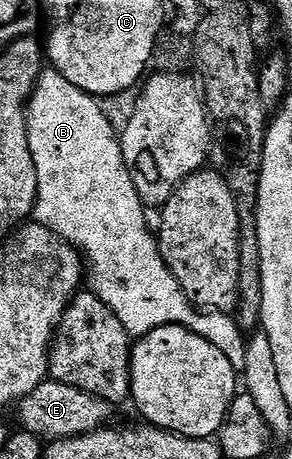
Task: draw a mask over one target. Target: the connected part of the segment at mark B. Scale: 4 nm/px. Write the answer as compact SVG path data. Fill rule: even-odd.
M44 70L35 82L35 92L27 104L27 132L29 149L37 169L37 197L33 212L34 222L42 223L56 231L67 242L79 248L84 260L89 264L89 275L95 278L93 290L104 299L115 315L125 325L128 335L142 337L153 329L177 323L198 332L229 357L237 369L245 365L248 340L244 328L223 309L200 309L193 305L179 276L161 250L160 240L153 227L147 224L145 204L139 195L136 176L123 156L120 132L115 131L109 116L96 96L83 91L73 81L69 81L60 71Z

